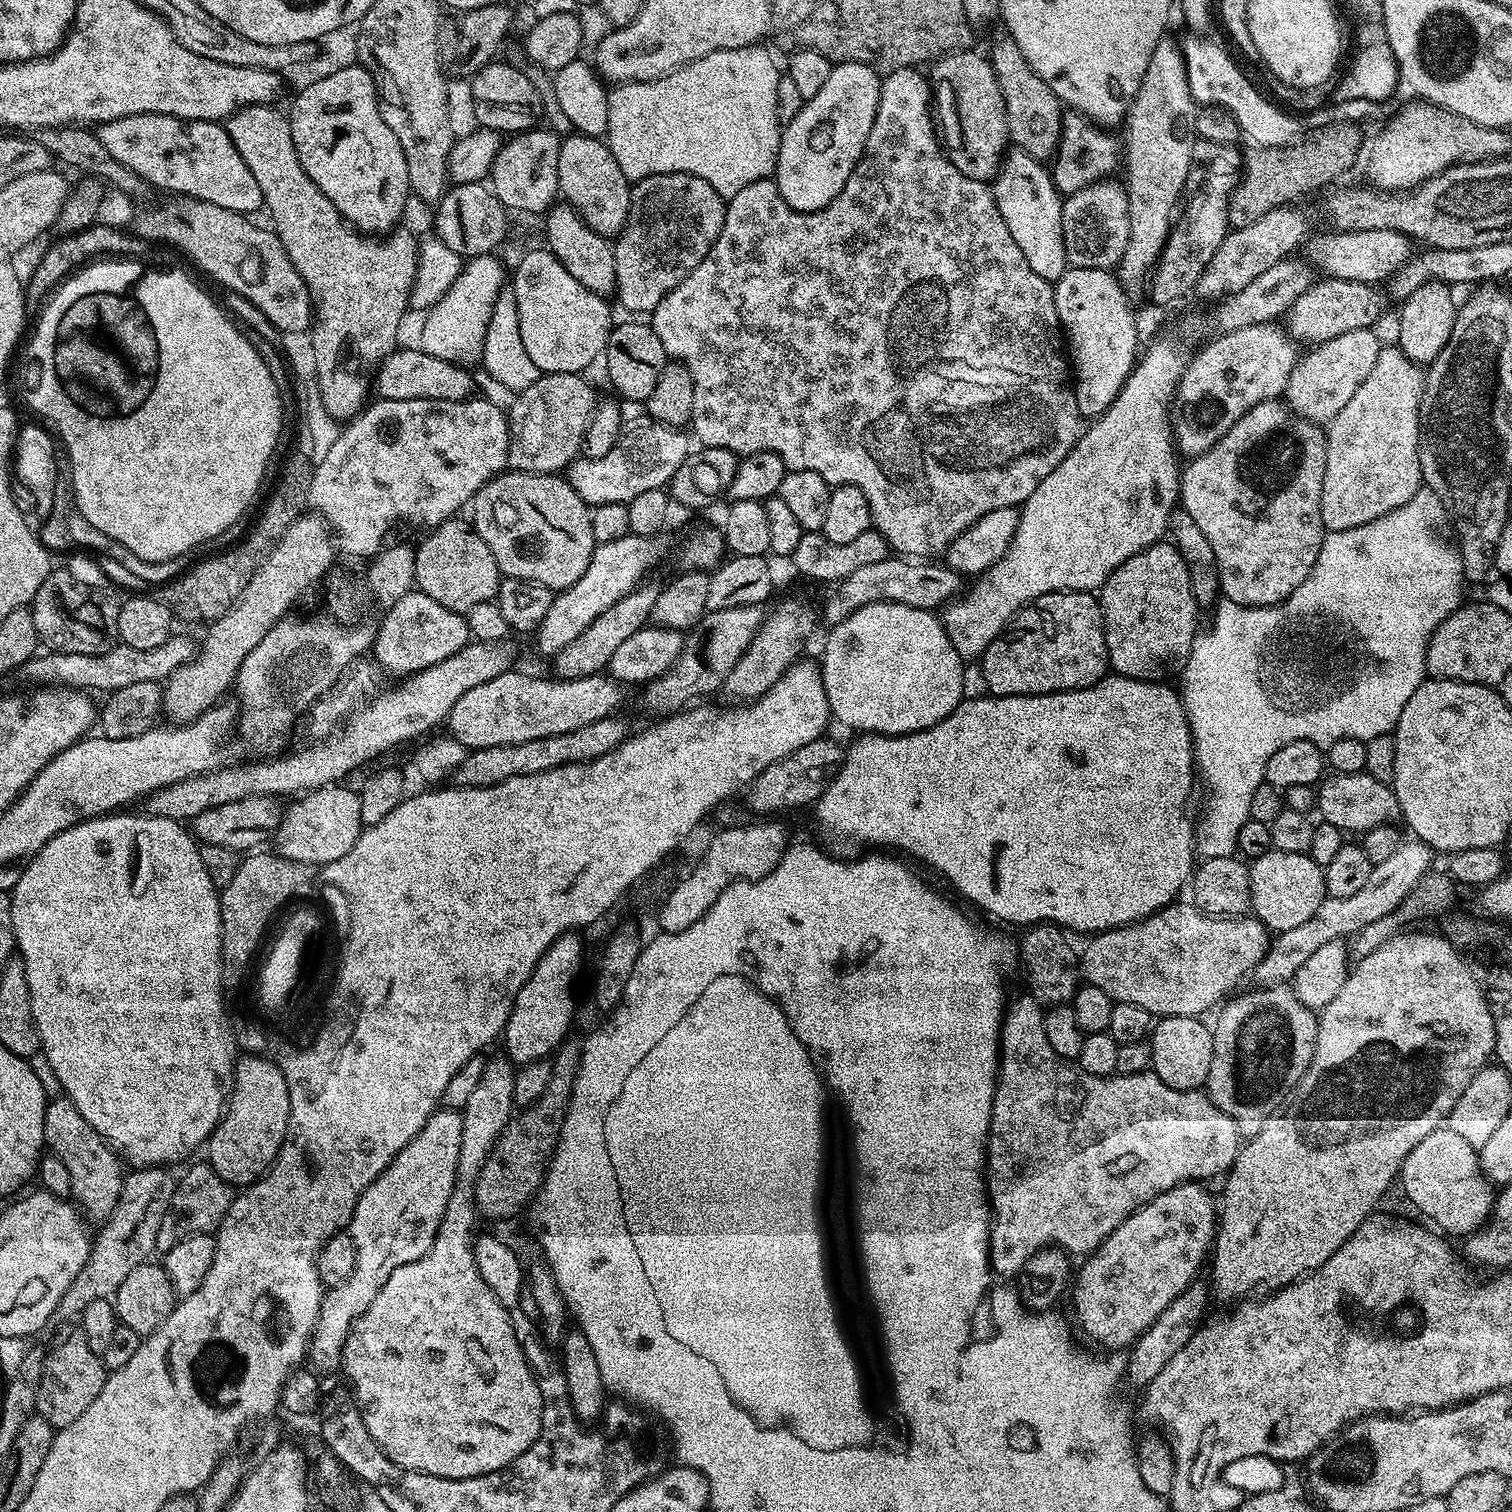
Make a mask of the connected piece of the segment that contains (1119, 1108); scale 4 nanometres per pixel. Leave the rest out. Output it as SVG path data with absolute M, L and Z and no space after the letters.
M1021 994L1013 1004L1011 1001L1005 1007L1004 1020L1000 1024L1000 1059L996 1070L996 1093L992 1099L992 1117L988 1127L986 1167L983 1175L986 1181L986 1203L990 1209L991 1219L994 1221L988 1234L988 1259L991 1271L997 1277L1012 1278L1023 1273L1024 1264L1035 1252L1043 1248L1055 1246L1073 1257L1087 1257L1100 1247L1107 1236L1114 1234L1114 1230L1118 1230L1118 1226L1122 1226L1122 1222L1126 1222L1130 1214L1134 1214L1139 1208L1146 1206L1154 1198L1158 1198L1158 1194L1176 1188L1179 1184L1208 1182L1211 1176L1223 1177L1232 1167L1236 1154L1242 1147L1242 1137L1240 1131L1236 1129L1236 1123L1222 1110L1218 1110L1203 1091L1174 1090L1166 1086L1166 1082L1162 1082L1162 1078L1158 1078L1151 1070L1125 1076L1086 1074L1075 1063L1054 1054L1046 1038L1044 1013L1045 1009L1033 996Z

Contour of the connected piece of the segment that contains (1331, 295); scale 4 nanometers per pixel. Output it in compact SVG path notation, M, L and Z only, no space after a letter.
M1322 278L1289 306L1282 317L1282 324L1288 335L1301 345L1324 344L1330 338L1338 338L1338 334L1372 328L1375 320L1384 312L1384 300L1386 301L1385 293L1379 287L1353 280Z

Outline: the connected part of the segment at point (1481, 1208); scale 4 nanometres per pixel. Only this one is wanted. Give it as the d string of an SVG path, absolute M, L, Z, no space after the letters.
M1448 1126L1436 1128L1414 1146L1403 1162L1398 1182L1413 1206L1447 1235L1472 1235L1484 1227L1495 1208L1496 1190L1481 1170L1479 1151Z

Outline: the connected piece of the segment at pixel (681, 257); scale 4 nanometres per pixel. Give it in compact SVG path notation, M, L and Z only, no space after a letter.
M667 172L666 174L650 174L646 178L635 181L630 188L630 206L624 229L614 240L615 299L620 299L621 306L628 312L652 313L658 306L658 302L662 302L662 298L666 298L666 294L670 294L670 290L674 290L674 286L678 286L678 282L682 282L682 278L686 278L686 274L690 274L690 270L694 270L694 266L698 266L698 262L702 262L706 258L706 254L710 254L710 246L714 246L718 234L722 234L722 222L725 218L725 197L720 196L718 190L714 190L714 186L710 186L710 182L706 182L706 178L698 178L694 174L686 174L685 172Z

